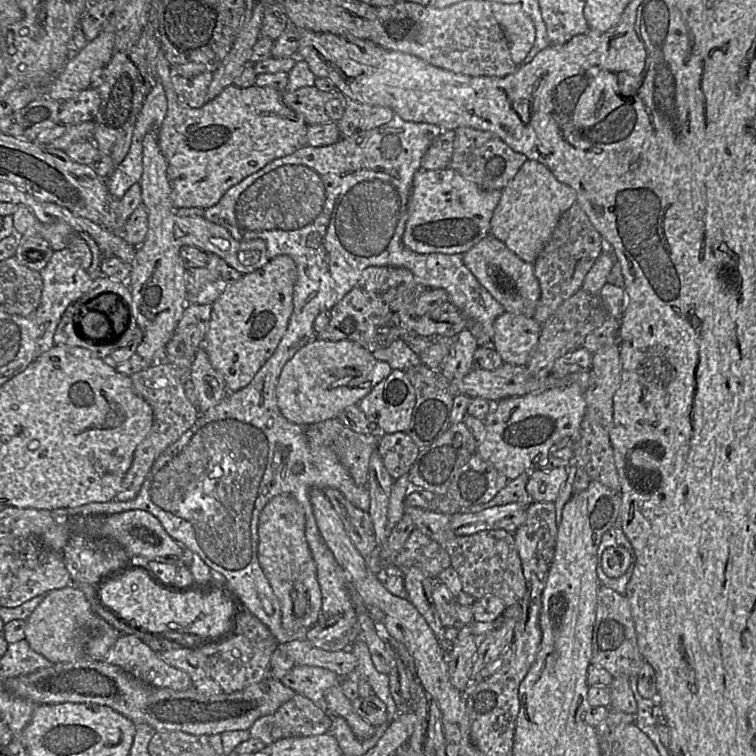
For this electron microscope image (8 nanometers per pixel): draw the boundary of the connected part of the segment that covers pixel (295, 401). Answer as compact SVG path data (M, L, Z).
M314 338L313 341L309 342L301 349L299 349L295 355L285 364L278 379L276 387L276 398L278 407L282 415L290 422L297 425L307 426L318 422L323 422L331 418L336 418L343 410L349 406L358 406L359 402L366 397L371 390L383 379L385 379L392 372L390 365L384 361L377 360L374 358L371 352L367 351L359 344L350 340L340 341L325 341Z

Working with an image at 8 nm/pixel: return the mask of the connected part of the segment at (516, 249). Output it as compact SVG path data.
M527 160L502 190L490 221L489 234L502 241L523 261L534 263L561 215L576 202L577 193L572 187L560 182L544 164Z

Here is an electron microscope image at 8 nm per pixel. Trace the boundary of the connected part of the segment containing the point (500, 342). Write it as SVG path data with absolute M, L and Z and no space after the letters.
M504 312L496 318L491 347L499 353L504 363L526 366L533 353L542 329L542 324L532 317L519 313Z

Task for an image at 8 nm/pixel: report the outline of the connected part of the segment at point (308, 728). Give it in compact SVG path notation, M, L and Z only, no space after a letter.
M295 694L274 713L257 719L249 733L269 745L284 738L321 735L330 726L331 715L322 703Z

